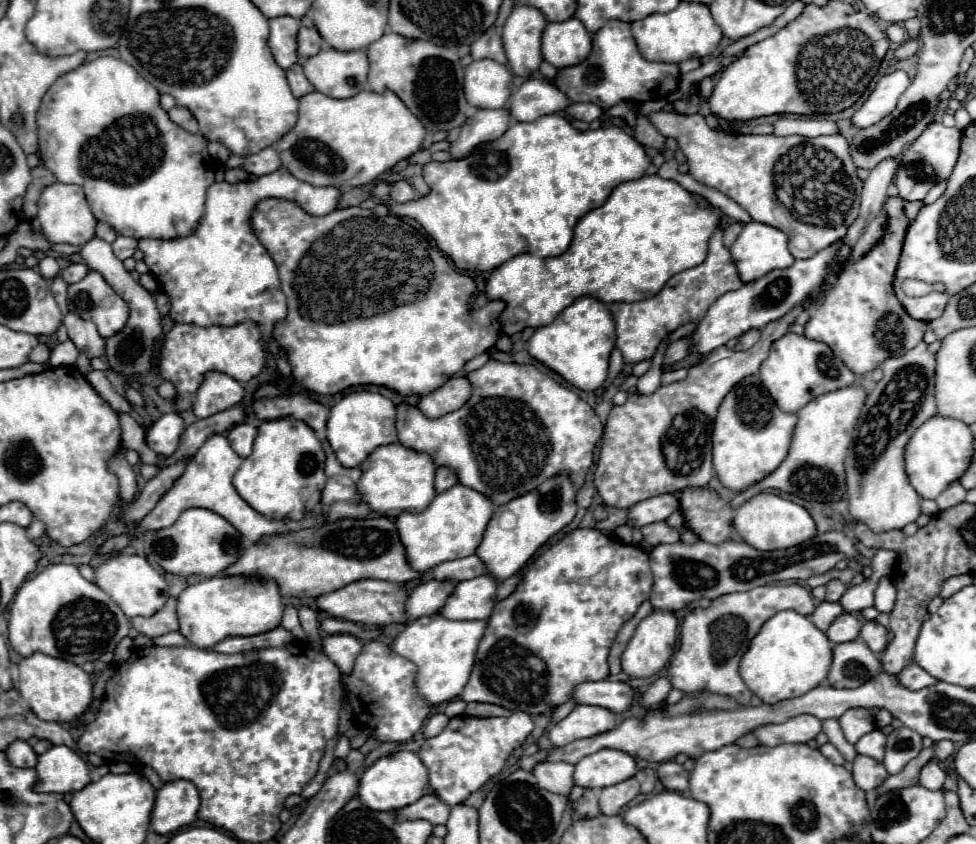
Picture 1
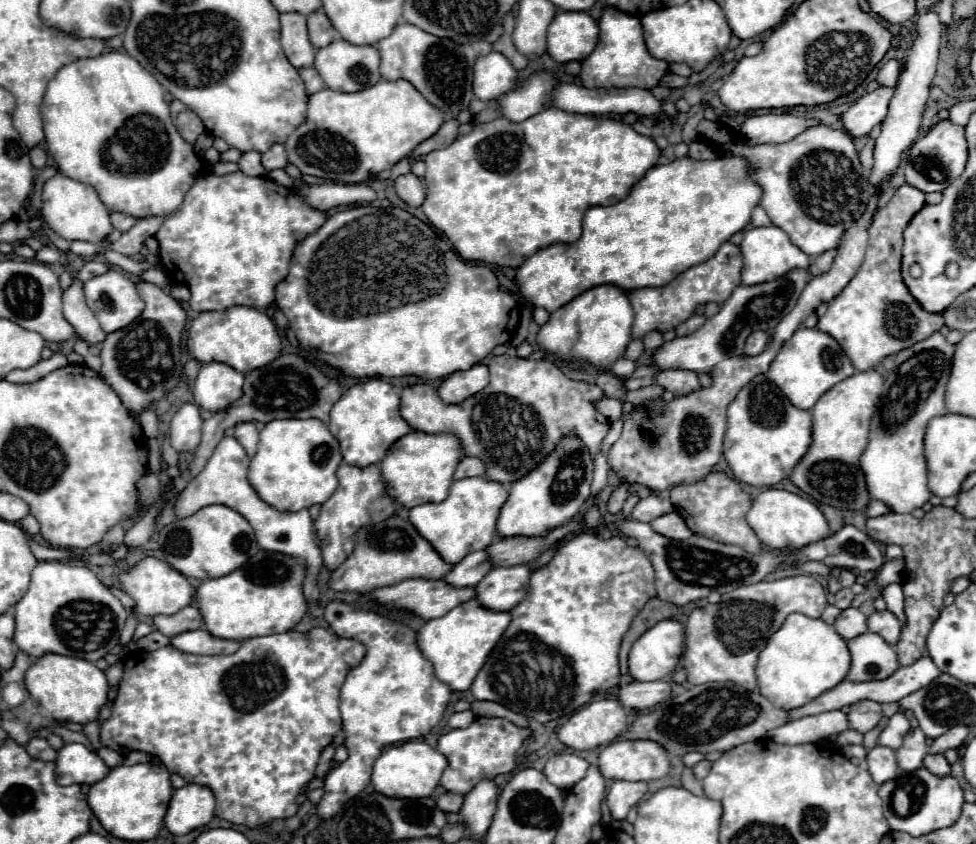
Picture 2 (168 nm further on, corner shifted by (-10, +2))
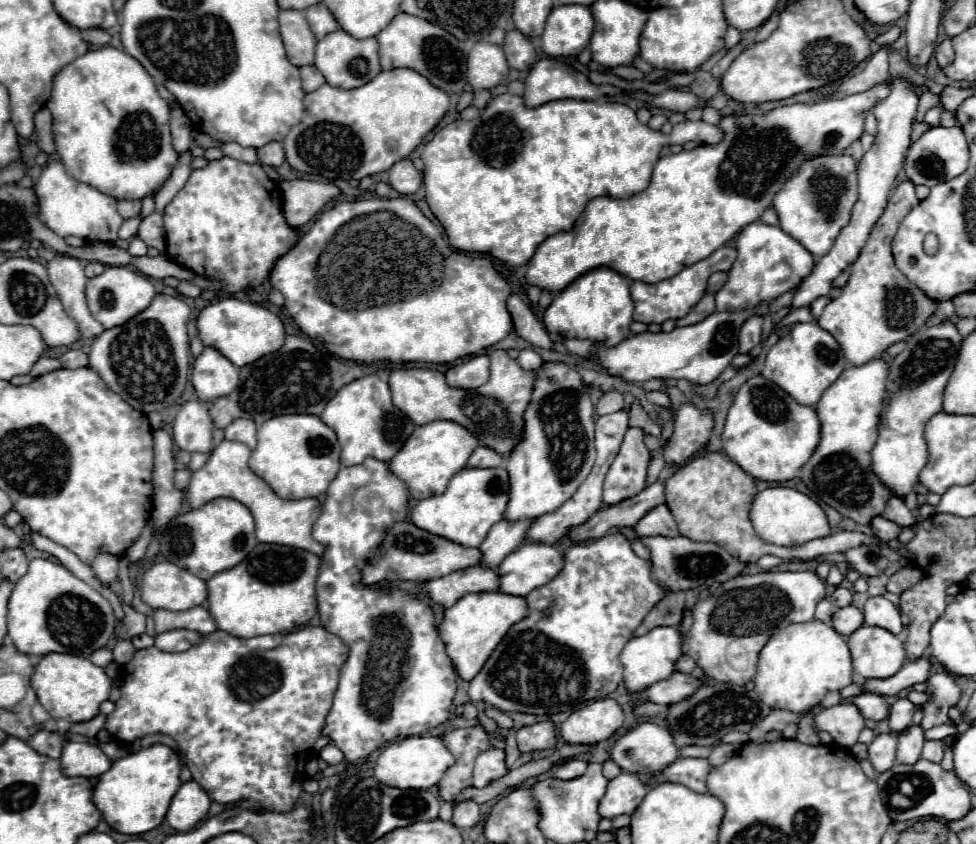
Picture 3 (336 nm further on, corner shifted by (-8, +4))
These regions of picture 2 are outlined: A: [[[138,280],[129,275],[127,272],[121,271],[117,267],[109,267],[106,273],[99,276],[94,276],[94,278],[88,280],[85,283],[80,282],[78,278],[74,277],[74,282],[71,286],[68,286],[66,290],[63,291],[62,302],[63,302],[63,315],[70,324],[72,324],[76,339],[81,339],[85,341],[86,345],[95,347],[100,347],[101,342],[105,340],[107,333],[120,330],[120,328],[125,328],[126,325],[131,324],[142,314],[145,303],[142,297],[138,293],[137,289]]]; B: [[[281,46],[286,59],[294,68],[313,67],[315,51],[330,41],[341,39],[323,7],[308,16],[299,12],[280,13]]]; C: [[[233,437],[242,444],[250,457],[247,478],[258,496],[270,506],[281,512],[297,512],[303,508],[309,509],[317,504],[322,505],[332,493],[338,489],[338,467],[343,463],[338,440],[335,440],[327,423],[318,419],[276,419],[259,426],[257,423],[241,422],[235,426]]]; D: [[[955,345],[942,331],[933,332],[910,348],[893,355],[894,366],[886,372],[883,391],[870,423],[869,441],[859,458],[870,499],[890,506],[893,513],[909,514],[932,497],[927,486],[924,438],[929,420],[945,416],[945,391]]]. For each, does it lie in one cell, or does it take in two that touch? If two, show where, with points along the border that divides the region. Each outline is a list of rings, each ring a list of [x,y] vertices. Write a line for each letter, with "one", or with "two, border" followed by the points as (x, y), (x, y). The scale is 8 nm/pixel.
A: two, border (83, 283), (82, 291), (86, 305), (93, 313), (99, 326), (106, 333)
B: two, border (307, 17), (307, 34), (315, 50)
C: two, border (260, 428), (256, 451), (252, 458)
D: one

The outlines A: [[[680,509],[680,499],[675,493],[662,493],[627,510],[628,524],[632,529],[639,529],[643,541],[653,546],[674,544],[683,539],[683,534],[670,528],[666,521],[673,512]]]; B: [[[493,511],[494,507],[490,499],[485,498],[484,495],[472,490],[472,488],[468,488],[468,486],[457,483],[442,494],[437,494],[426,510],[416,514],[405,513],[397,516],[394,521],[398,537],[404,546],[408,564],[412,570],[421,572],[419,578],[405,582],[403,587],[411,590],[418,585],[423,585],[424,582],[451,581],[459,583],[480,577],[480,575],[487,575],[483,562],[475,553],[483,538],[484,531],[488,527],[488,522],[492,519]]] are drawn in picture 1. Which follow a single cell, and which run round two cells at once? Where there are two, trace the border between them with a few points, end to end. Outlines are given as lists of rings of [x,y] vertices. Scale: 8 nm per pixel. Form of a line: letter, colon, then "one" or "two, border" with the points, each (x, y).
A: two, border (665, 521), (656, 521), (651, 524), (641, 525), (638, 528)
B: two, border (474, 554), (441, 561), (421, 573)

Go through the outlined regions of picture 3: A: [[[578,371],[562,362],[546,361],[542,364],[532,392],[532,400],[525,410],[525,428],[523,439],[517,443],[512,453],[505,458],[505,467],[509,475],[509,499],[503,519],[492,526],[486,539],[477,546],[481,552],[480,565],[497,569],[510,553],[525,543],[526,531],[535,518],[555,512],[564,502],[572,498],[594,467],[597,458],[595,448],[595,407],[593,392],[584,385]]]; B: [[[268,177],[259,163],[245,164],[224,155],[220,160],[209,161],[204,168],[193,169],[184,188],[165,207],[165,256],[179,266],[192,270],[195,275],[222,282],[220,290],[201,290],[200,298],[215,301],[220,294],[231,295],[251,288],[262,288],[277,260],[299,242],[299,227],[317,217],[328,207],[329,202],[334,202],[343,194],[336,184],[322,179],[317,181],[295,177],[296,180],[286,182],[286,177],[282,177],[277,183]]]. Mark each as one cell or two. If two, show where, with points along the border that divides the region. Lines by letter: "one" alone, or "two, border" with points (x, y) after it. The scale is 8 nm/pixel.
A: two, border (503, 519), (530, 519), (532, 521)
B: two, border (279, 183), (278, 187), (282, 196), (284, 219), (289, 225), (298, 227)

